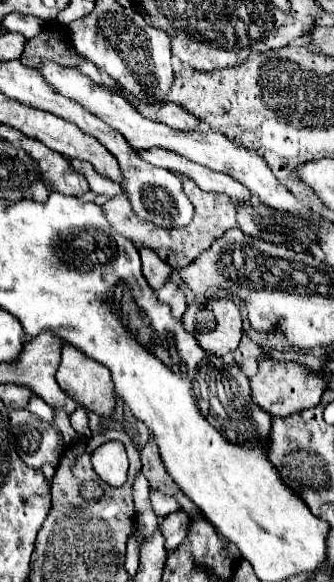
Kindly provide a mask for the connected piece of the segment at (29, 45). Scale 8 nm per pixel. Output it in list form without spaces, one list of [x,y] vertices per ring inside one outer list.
[[[56,21],[46,23],[42,33],[26,41],[22,63],[38,69],[44,61],[54,61],[66,67],[78,65],[78,53],[70,45],[66,29]]]

